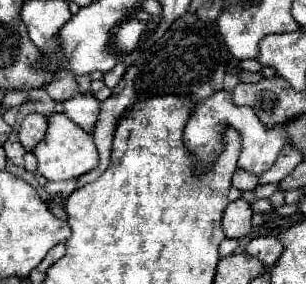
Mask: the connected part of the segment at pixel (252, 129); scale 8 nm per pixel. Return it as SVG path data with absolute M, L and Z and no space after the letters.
M219 90L211 98L197 104L195 114L189 118L187 128L185 128L185 136L183 136L185 146L195 156L199 156L201 162L209 164L221 152L221 130L223 130L223 126L233 126L241 134L243 150L239 156L239 168L243 168L251 174L261 174L263 170L271 168L279 150L287 144L285 126L273 126L273 128L263 126L263 122L259 122L259 116L255 114L255 110L251 110L249 106L235 106L231 102L231 94L225 90Z

